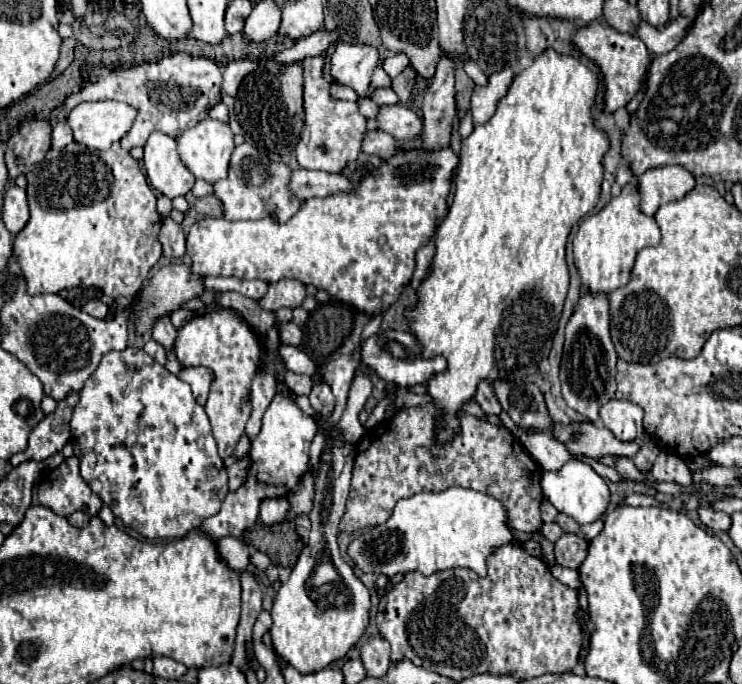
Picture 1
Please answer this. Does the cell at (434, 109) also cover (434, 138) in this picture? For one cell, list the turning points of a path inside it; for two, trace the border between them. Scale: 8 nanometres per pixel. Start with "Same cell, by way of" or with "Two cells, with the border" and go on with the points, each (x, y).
Same cell, by way of (432, 124)

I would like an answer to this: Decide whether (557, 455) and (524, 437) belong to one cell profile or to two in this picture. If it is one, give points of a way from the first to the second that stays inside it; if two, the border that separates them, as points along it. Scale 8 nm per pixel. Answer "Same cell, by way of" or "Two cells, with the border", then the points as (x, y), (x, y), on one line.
Same cell, by way of (550, 445)

